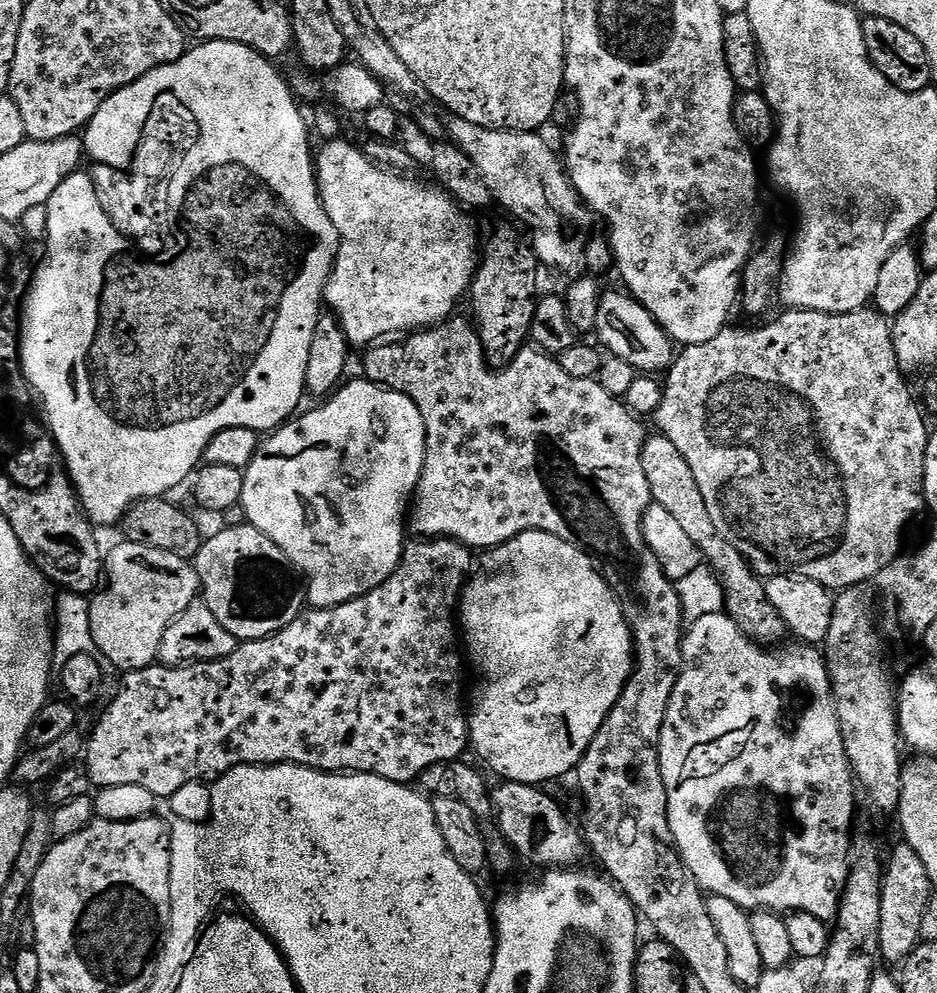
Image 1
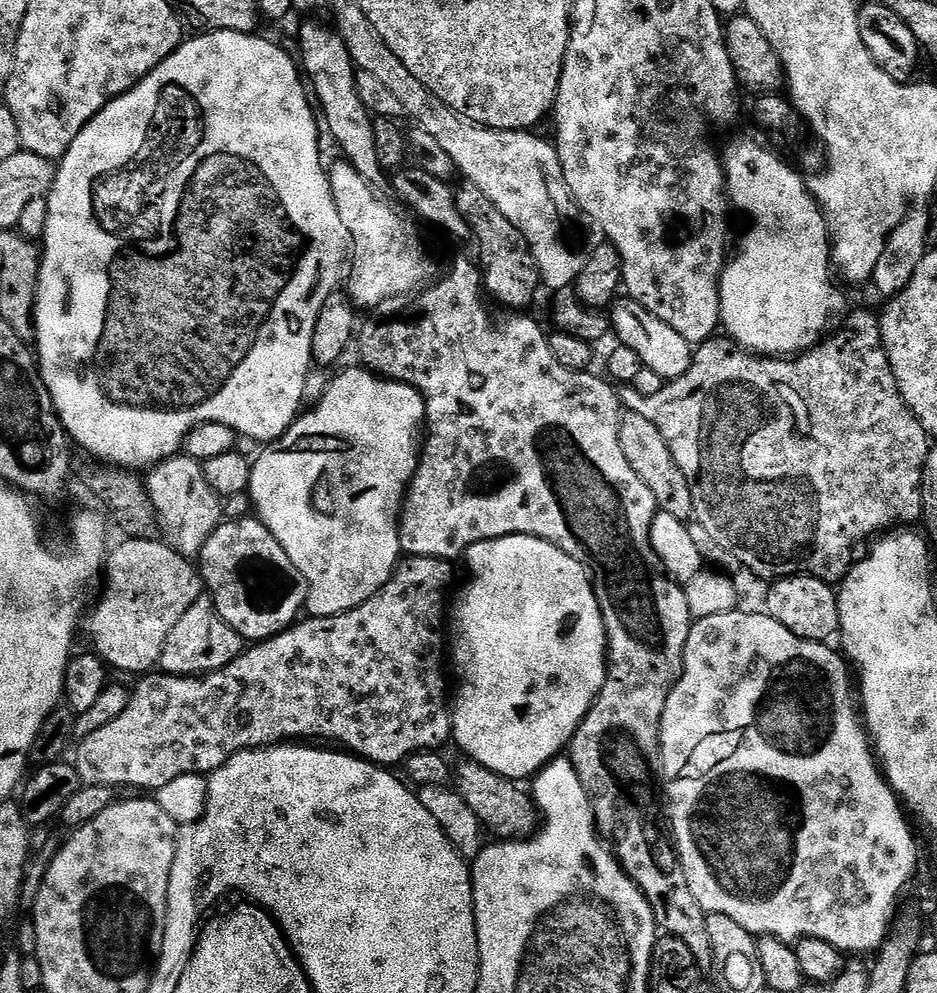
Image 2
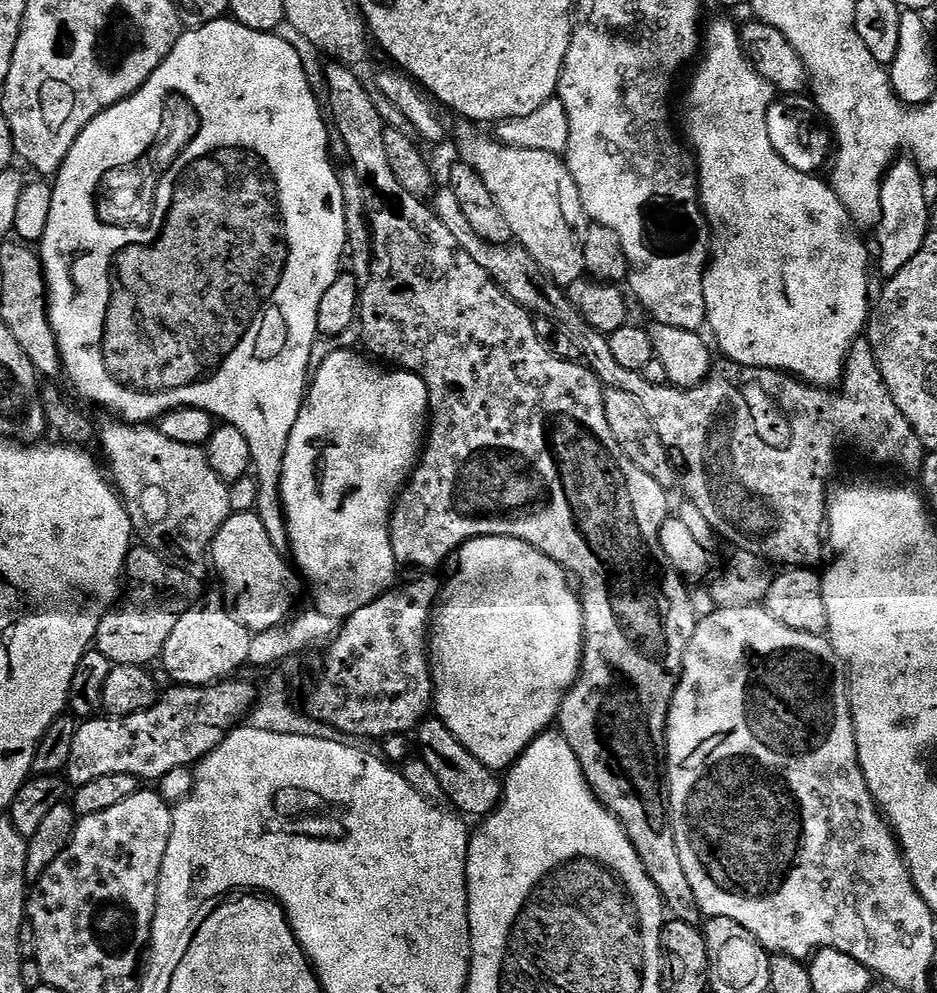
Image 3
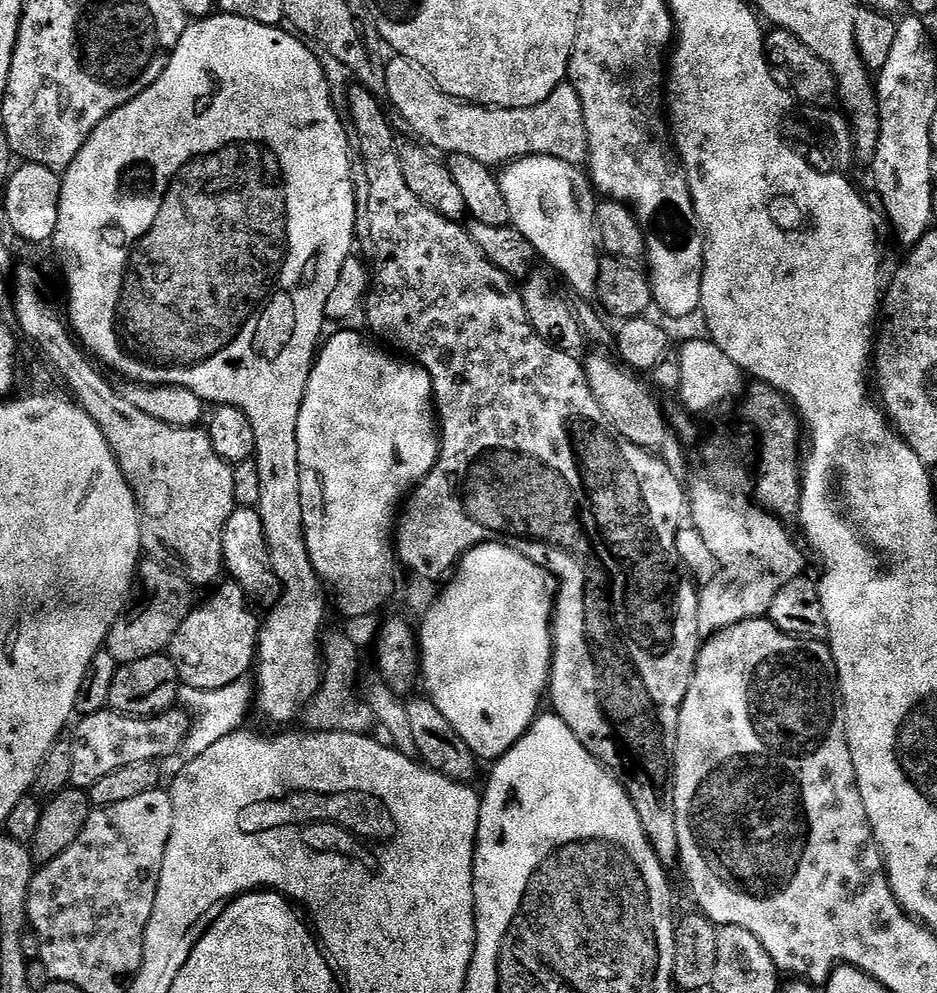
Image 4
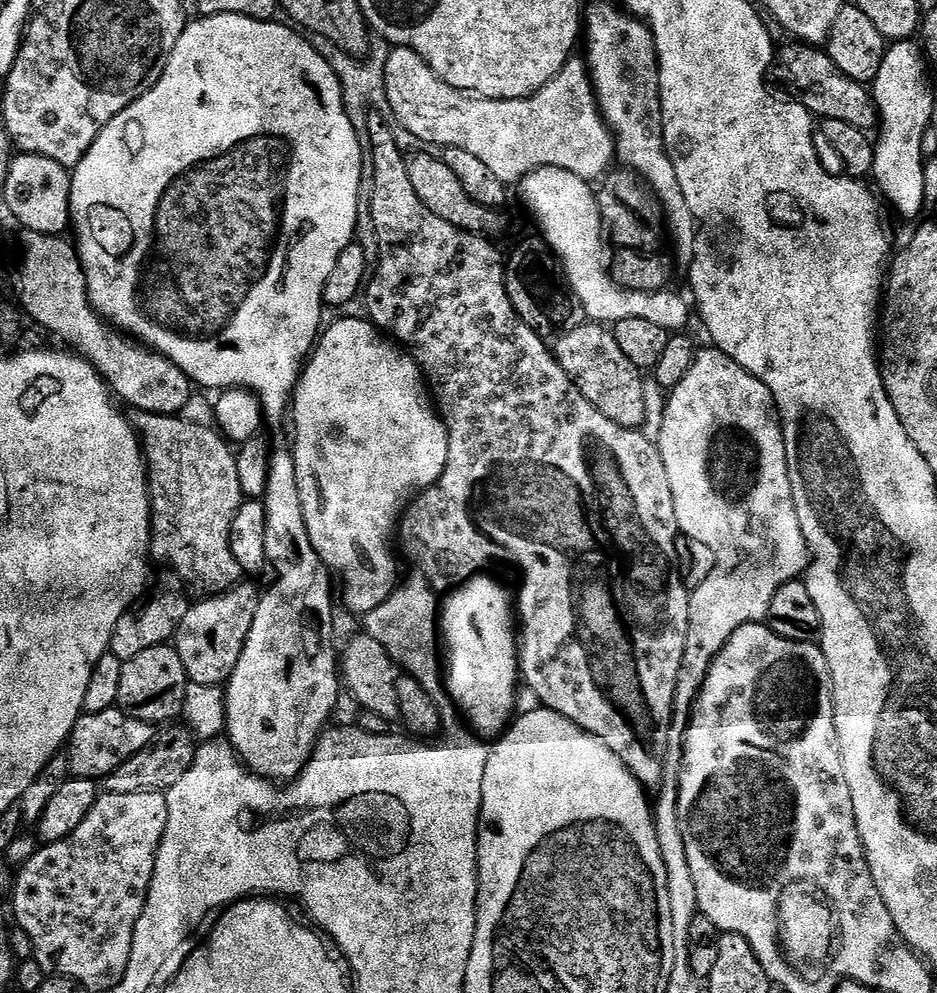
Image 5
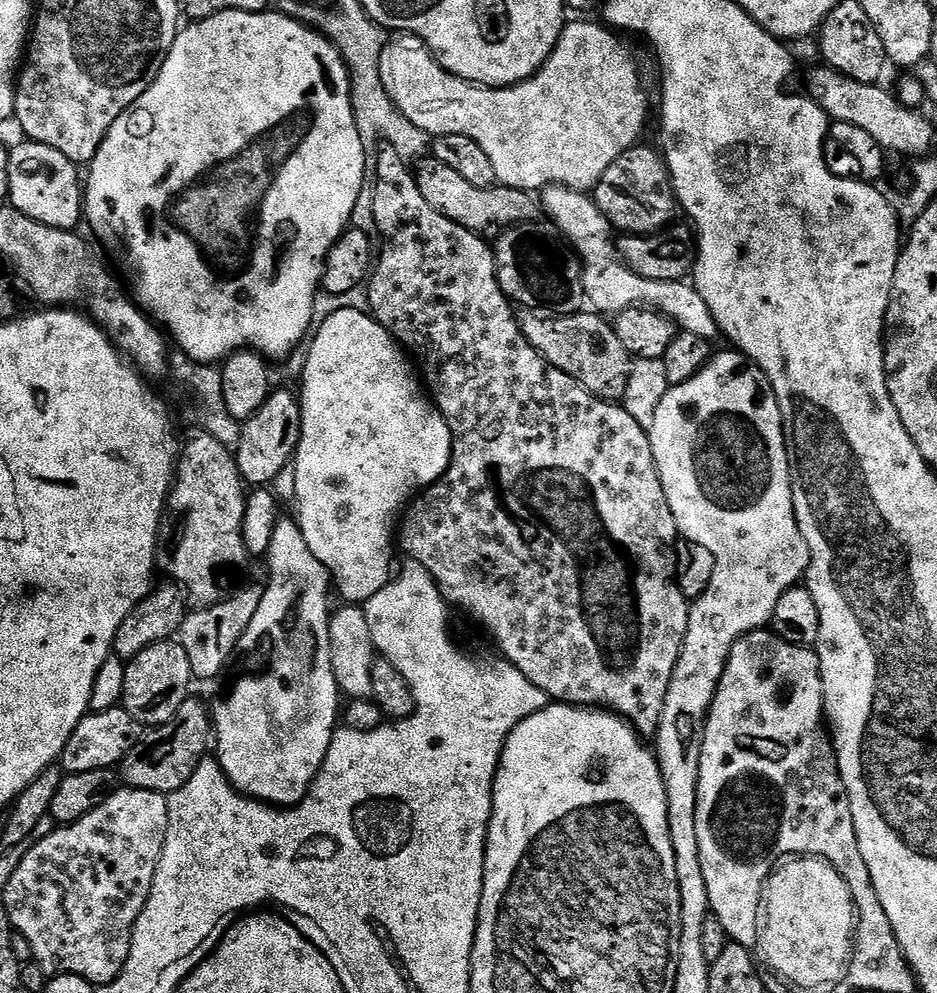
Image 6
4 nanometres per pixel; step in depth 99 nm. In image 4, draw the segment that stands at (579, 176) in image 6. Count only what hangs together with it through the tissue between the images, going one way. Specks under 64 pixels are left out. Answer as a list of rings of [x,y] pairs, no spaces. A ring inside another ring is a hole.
[[[393,55],[391,59],[383,65],[387,103],[396,107],[397,114],[429,149],[440,154],[467,154],[489,166],[510,164],[522,156],[553,156],[577,166],[587,161],[588,139],[582,108],[571,83],[559,84],[546,102],[533,108],[481,108],[479,104],[466,104],[447,96],[406,57]]]

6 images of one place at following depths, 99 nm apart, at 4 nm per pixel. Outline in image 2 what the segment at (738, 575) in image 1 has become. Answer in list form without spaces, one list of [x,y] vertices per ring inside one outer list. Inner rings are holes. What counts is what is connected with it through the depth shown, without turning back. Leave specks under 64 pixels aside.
[[[625,411],[620,418],[620,441],[622,454],[626,454],[630,466],[634,466],[638,478],[650,486],[650,494],[654,494],[657,509],[687,521],[692,507],[690,482],[686,474],[682,474],[678,462],[674,462],[674,454],[670,454],[670,446],[666,446],[666,438],[662,438],[658,426],[654,426],[650,418],[642,418],[642,414]]]

